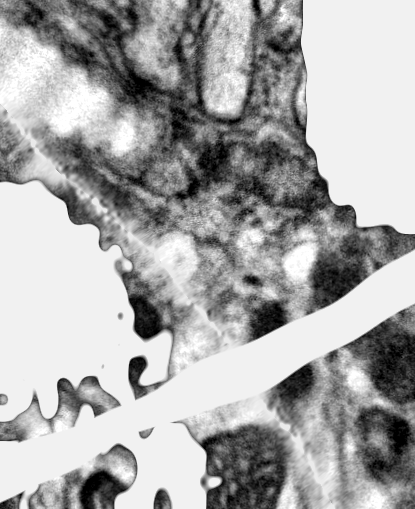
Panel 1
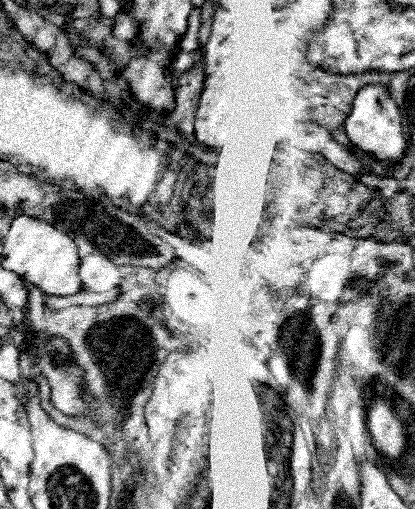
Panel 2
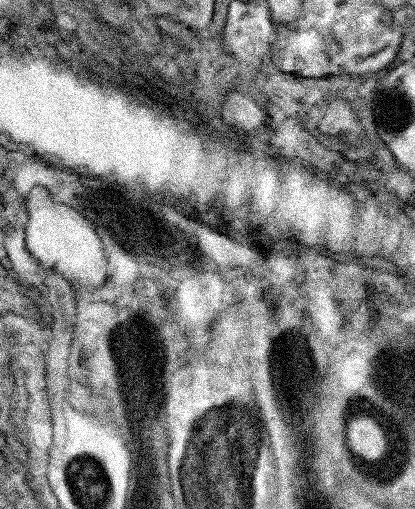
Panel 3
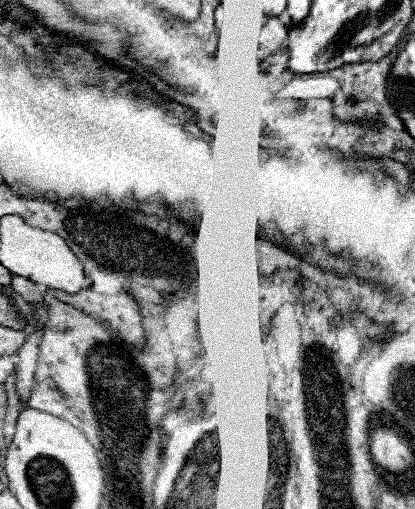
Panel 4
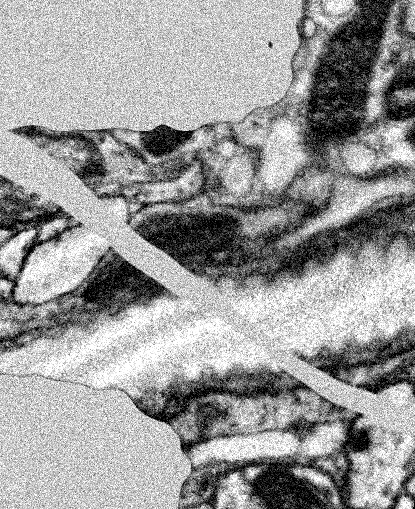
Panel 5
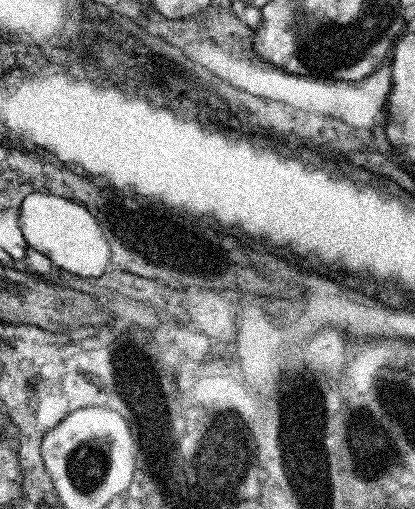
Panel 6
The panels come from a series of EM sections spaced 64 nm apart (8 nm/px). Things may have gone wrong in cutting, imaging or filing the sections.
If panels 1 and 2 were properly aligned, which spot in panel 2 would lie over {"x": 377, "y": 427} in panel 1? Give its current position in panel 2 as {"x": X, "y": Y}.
{"x": 379, "y": 403}

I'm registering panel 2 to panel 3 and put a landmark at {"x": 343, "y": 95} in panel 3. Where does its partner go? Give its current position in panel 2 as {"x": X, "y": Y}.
{"x": 374, "y": 95}

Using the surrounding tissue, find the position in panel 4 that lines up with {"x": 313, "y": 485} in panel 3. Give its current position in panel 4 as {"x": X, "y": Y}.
{"x": 340, "y": 496}

